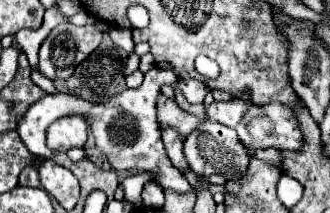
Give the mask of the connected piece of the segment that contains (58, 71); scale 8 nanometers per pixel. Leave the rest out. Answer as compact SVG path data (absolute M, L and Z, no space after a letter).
M57 26L39 50L39 72L49 78L69 78L73 70L101 44L103 32L91 26Z

